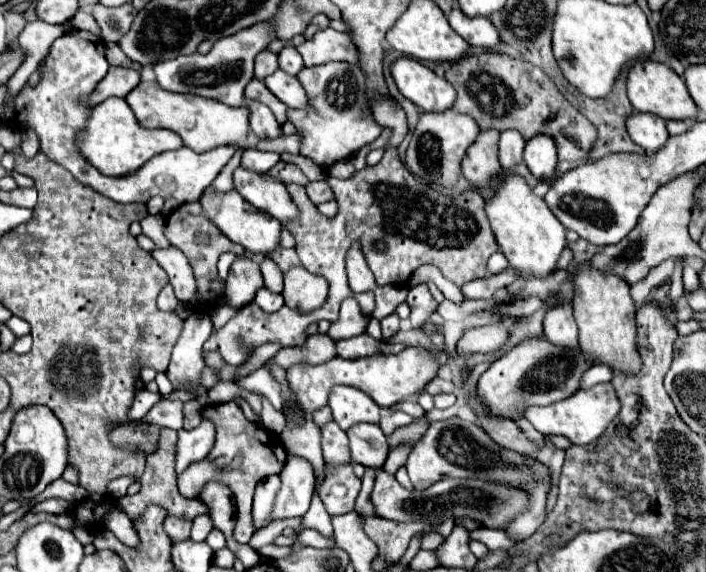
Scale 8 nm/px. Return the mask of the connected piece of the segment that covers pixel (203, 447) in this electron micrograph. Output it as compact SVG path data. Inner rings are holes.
M203 420L193 430L179 430L177 436L177 448L175 448L175 472L181 474L189 464L203 460L215 442L215 426L207 420Z

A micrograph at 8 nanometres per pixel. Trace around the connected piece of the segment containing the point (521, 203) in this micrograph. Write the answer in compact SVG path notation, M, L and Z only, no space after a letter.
M505 174L495 188L495 196L485 204L491 228L509 266L523 278L547 278L557 270L557 260L567 246L567 228L553 216L543 198L535 196L517 174Z

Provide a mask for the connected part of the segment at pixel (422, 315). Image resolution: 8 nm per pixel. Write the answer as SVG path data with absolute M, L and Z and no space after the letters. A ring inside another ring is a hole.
M427 284L411 286L409 288L409 296L407 296L407 304L411 306L409 320L411 320L413 328L421 328L427 322L427 316L437 308L437 302L429 294Z

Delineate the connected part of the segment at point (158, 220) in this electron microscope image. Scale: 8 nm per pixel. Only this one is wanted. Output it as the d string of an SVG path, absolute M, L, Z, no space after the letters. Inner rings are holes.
M155 214L155 216L147 216L141 222L143 234L149 236L157 248L165 248L169 246L169 240L165 238L165 216L163 214Z

